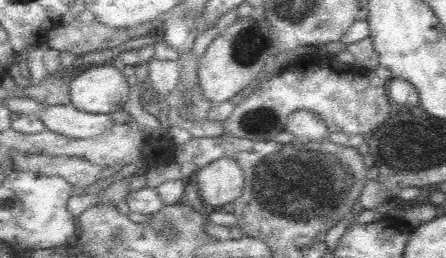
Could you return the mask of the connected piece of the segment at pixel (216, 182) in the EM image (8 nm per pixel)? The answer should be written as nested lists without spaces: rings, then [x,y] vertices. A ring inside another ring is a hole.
[[[221,158],[197,170],[196,178],[202,201],[221,207],[233,203],[241,195],[245,176],[237,161]]]

